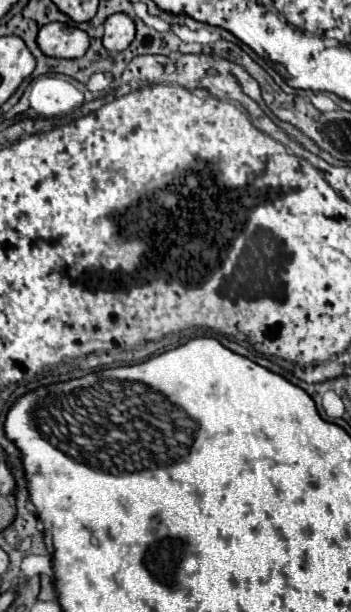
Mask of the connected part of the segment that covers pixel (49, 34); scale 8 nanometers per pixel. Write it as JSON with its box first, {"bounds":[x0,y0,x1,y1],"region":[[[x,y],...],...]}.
{"bounds":[38,23,90,59],"region":[[[48,23],[38,33],[38,45],[44,53],[58,59],[82,57],[90,47],[90,37],[78,27],[68,27],[64,23]]]}

